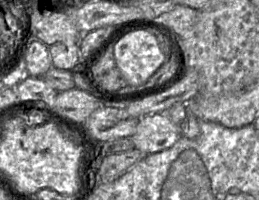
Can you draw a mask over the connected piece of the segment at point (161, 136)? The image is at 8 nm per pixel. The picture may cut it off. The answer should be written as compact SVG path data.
M155 113L139 119L132 140L136 149L152 154L172 147L180 137L179 130L165 114Z

